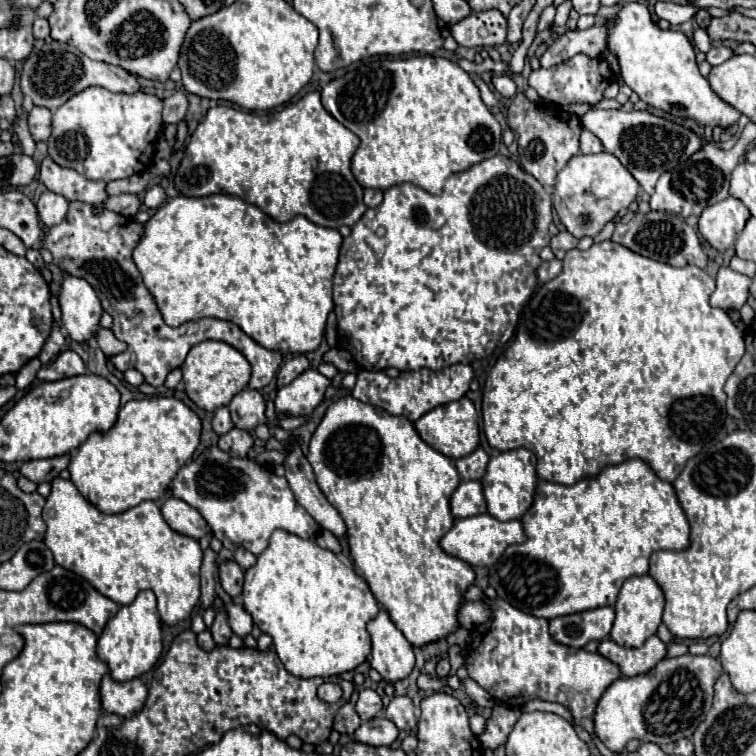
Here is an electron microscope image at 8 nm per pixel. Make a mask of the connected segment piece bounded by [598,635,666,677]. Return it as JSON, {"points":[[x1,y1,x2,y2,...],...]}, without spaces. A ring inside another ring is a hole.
{"points":[[652,635,642,647,626,649,610,639,604,639,598,647,598,653,616,663,624,671,624,677,634,677,648,673,652,667,656,667,658,661,666,657,666,643,658,635]]}

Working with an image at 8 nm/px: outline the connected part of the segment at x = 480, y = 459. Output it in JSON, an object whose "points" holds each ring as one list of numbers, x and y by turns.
{"points":[[478,447,476,451,472,451,470,455,466,455,462,459,456,459,456,469,464,481,468,481,468,479,480,481,486,473,486,465,488,465,488,455,482,447]]}

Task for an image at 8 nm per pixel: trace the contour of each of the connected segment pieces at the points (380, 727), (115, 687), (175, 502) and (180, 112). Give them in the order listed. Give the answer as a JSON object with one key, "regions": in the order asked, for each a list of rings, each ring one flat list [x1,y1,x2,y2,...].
{"regions":[[[380,715,362,723,352,737,368,745,390,745,398,737,398,729,390,719]],[[110,675,102,677,100,703,104,713,114,713,128,719,144,707,146,697,148,697,148,689,140,679,118,683]],[[170,497,162,505,162,517,164,521,178,533,200,539,208,533,208,525,198,509,190,507,186,501]],[[176,91,168,99,164,99,164,111,162,111,164,123,178,123,178,121,182,121,184,115,186,115,186,109,188,109,186,95,182,91]]]}

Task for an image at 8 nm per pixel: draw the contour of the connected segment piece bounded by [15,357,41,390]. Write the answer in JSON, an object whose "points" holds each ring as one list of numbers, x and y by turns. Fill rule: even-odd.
{"points":[[37,357,28,361,28,363,24,365,24,367,16,374,15,386,17,389,23,390,32,384,40,369,40,364,41,361]]}

